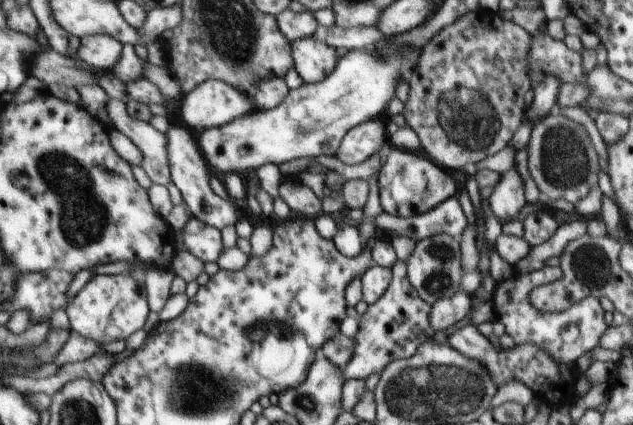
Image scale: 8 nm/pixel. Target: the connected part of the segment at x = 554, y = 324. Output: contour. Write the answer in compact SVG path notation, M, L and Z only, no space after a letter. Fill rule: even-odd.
M546 266L532 273L516 273L508 280L502 280L495 285L492 295L496 318L506 327L506 334L514 338L516 345L534 343L543 348L545 353L560 364L572 364L579 356L595 349L602 338L606 328L604 310L599 299L592 295L572 305L559 313L540 312L532 306L529 294L536 287L557 281L563 276L560 267Z

